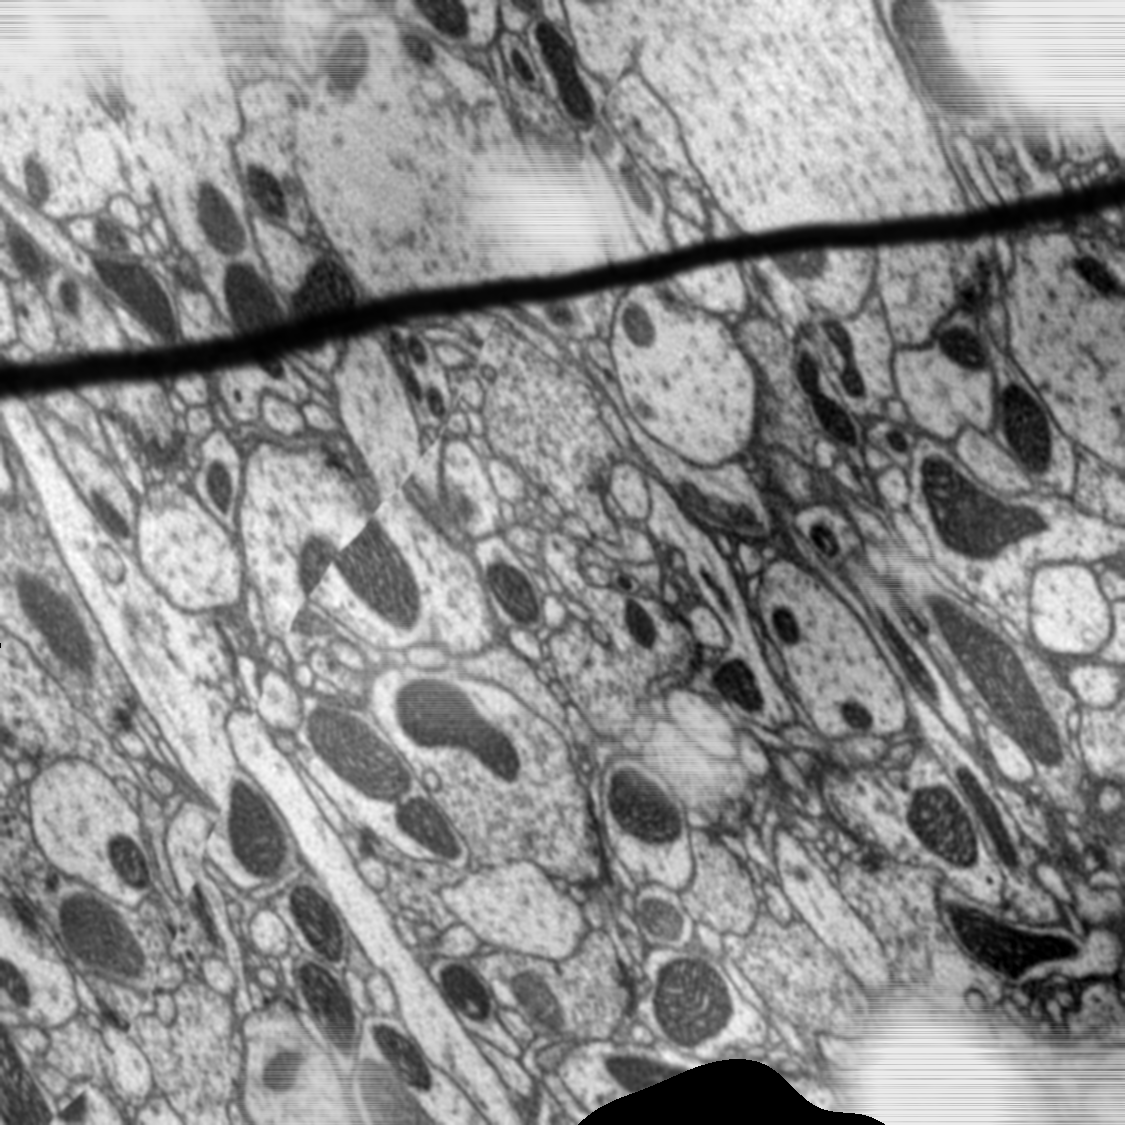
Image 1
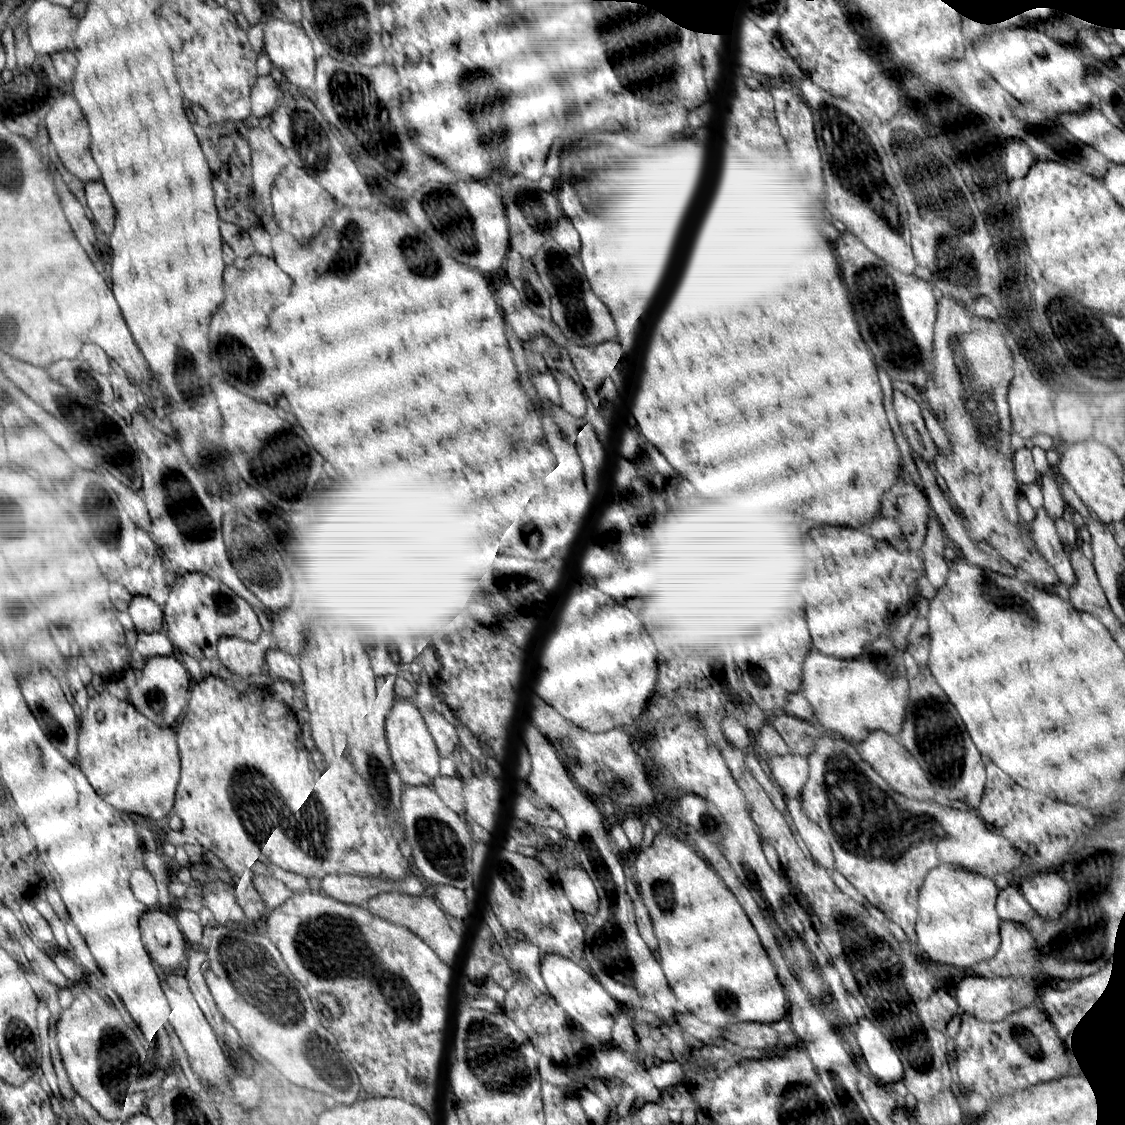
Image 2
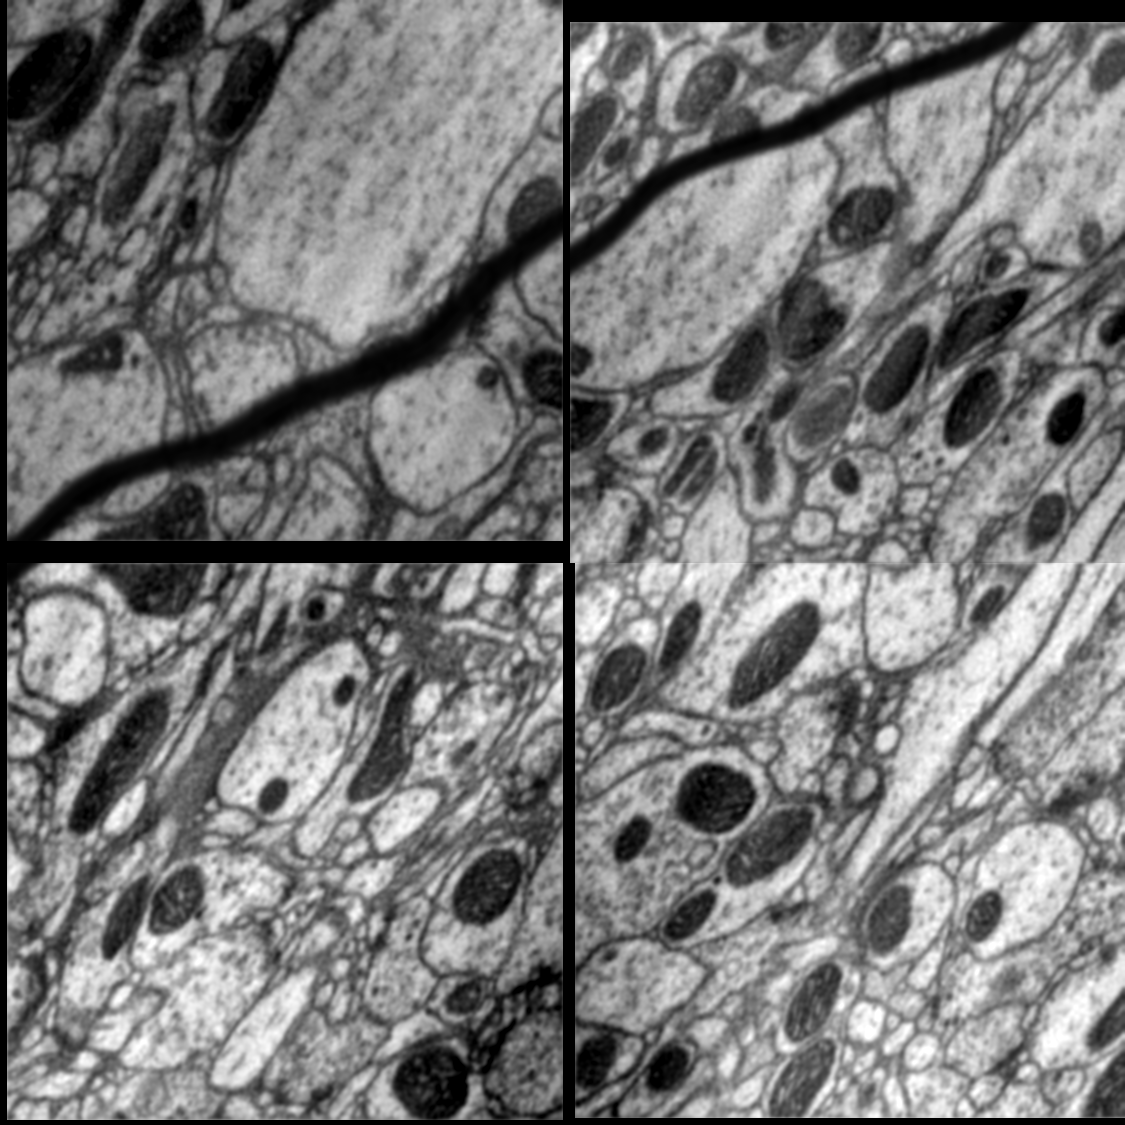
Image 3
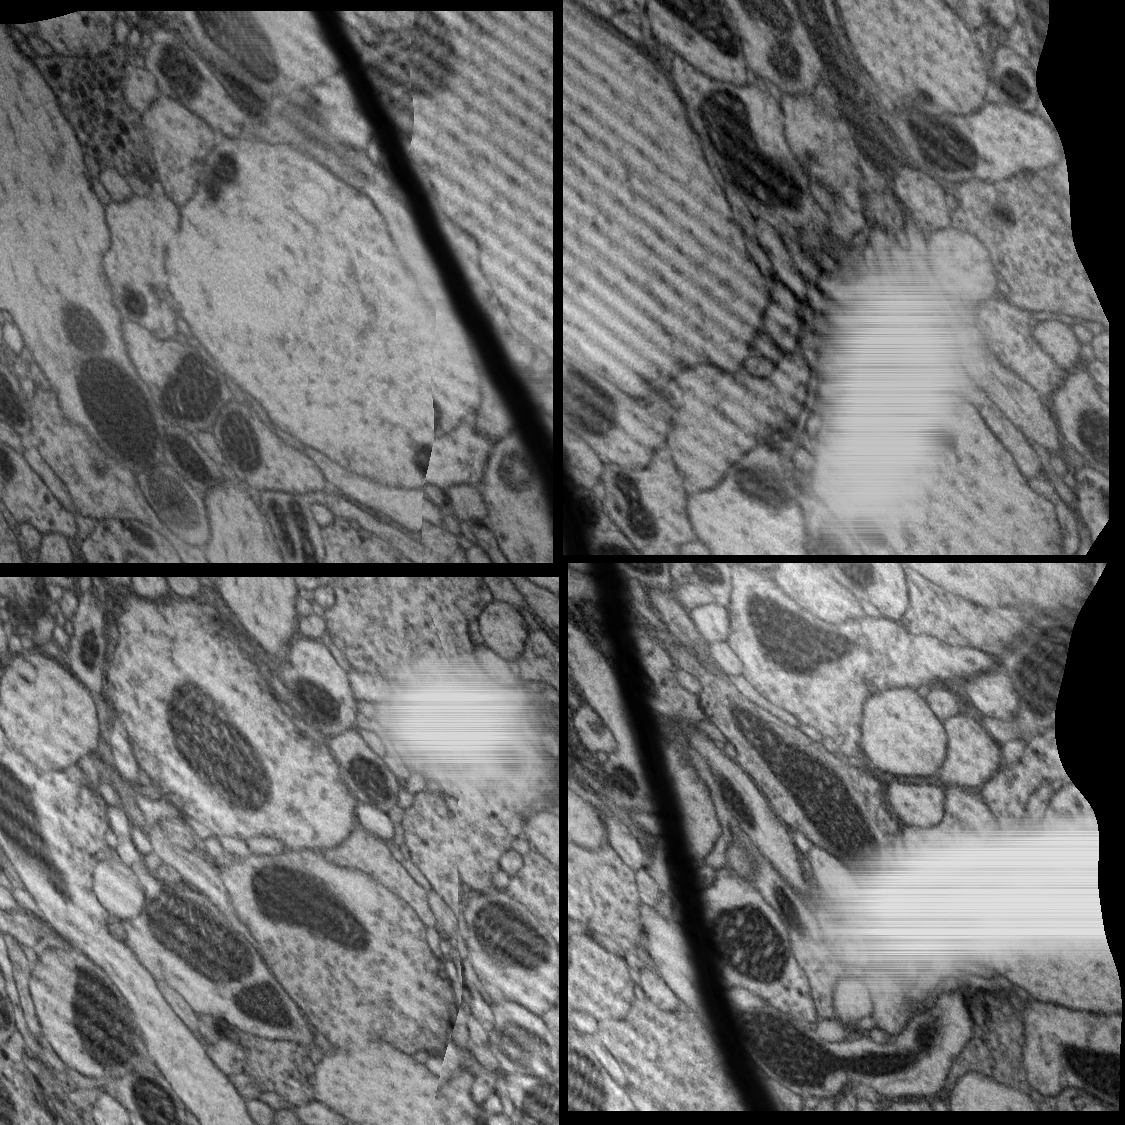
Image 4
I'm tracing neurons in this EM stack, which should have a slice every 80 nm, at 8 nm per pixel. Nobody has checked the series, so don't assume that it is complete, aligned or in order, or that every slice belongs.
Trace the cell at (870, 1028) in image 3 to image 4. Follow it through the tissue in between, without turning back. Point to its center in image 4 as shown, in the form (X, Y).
(114, 1122)

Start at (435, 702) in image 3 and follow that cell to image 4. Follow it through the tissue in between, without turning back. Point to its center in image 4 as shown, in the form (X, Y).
(595, 736)

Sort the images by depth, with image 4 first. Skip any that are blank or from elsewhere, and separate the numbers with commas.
4, 1, 2, 3

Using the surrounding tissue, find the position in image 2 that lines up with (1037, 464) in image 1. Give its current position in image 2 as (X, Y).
(952, 781)

